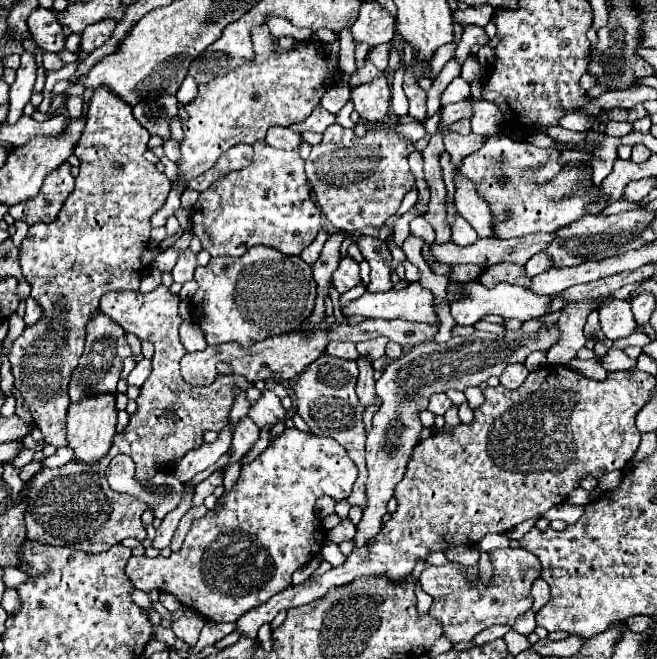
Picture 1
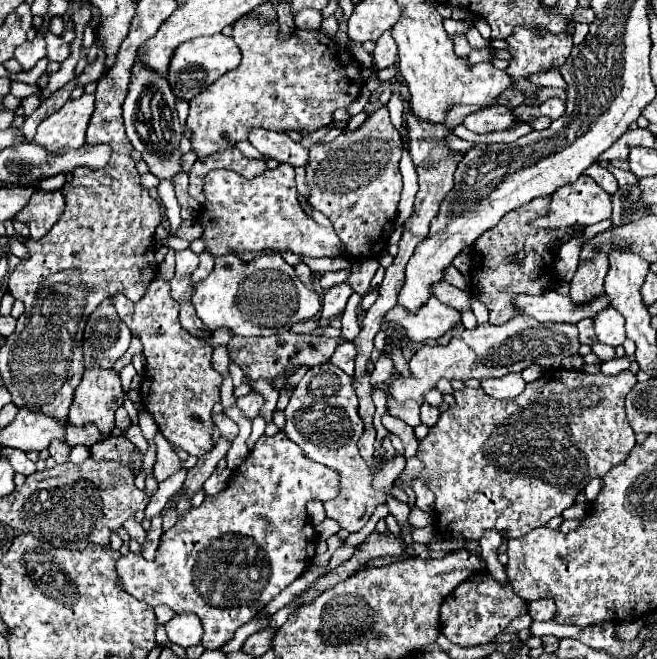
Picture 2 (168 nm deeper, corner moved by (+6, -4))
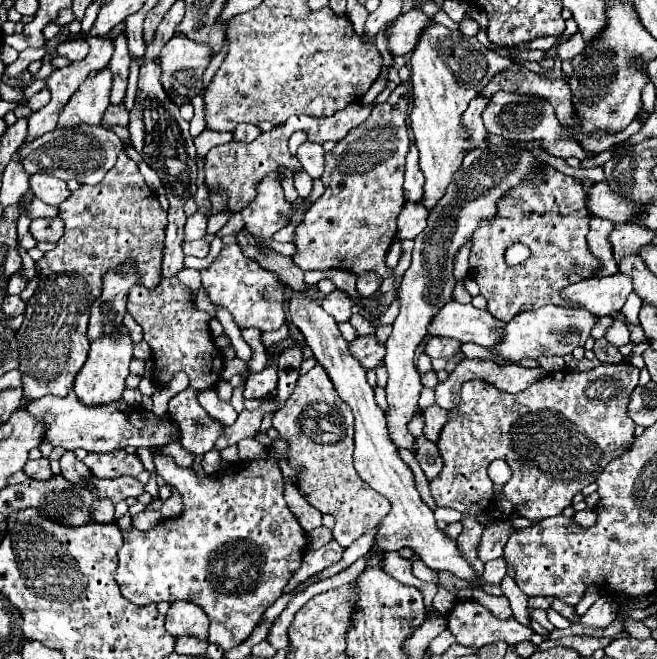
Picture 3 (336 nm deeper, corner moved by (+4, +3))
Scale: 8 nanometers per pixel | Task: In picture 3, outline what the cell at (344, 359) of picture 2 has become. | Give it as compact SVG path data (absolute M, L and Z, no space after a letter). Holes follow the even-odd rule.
M366 335L366 337L354 339L350 343L350 351L362 363L364 369L374 369L378 363L384 361L386 345L376 341L376 335Z

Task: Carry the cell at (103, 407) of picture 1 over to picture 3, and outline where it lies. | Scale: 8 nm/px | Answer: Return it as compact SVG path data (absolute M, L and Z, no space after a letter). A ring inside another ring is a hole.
M118 327L116 331L112 331L110 335L104 335L102 339L94 339L90 343L90 351L88 351L88 359L84 363L84 367L78 371L78 377L74 379L74 391L78 395L78 399L82 399L82 403L86 405L98 405L98 403L112 403L114 399L122 397L124 391L124 381L128 377L128 365L132 361L132 339L130 339L130 331L126 327Z

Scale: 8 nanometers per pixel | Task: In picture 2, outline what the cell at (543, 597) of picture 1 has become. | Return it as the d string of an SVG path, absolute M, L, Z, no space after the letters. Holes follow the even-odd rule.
M534 600L528 604L528 614L532 616L532 620L550 620L556 612L556 606L552 600Z

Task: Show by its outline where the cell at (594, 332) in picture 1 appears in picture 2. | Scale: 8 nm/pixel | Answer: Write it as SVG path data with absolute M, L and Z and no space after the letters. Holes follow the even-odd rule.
M584 318L584 320L580 320L578 324L578 330L580 330L580 342L582 344L594 344L596 342L596 336L594 336L594 326L592 326L592 320L590 318Z

